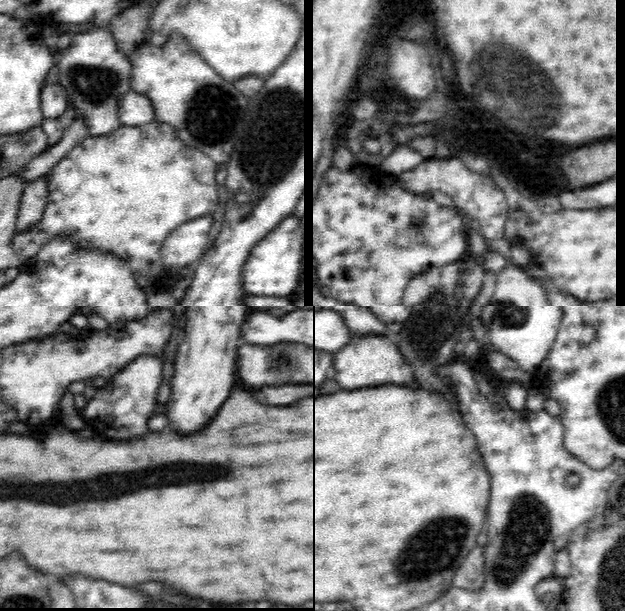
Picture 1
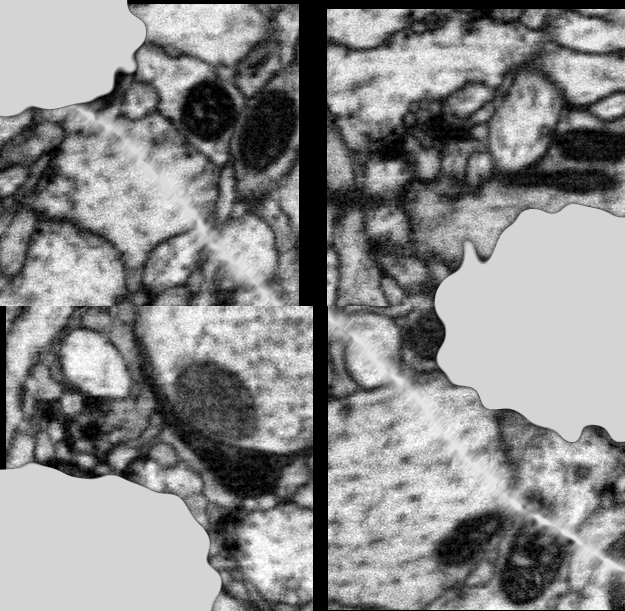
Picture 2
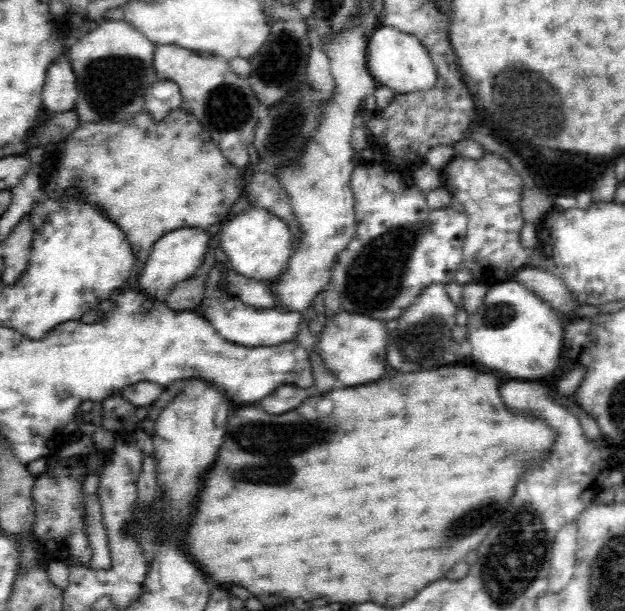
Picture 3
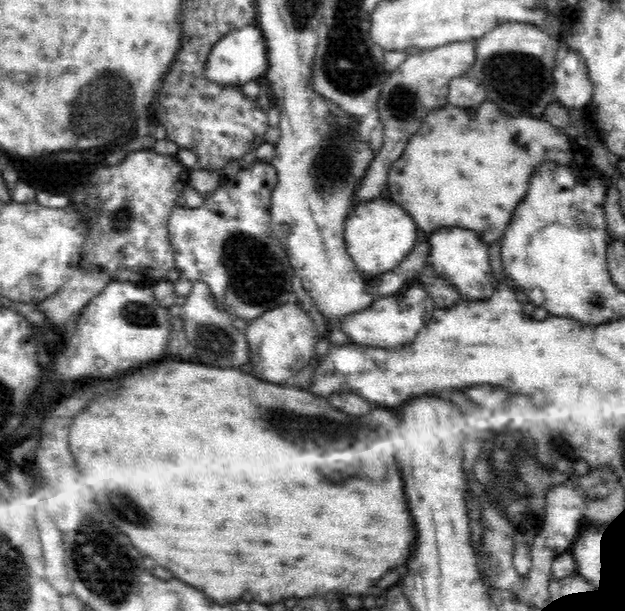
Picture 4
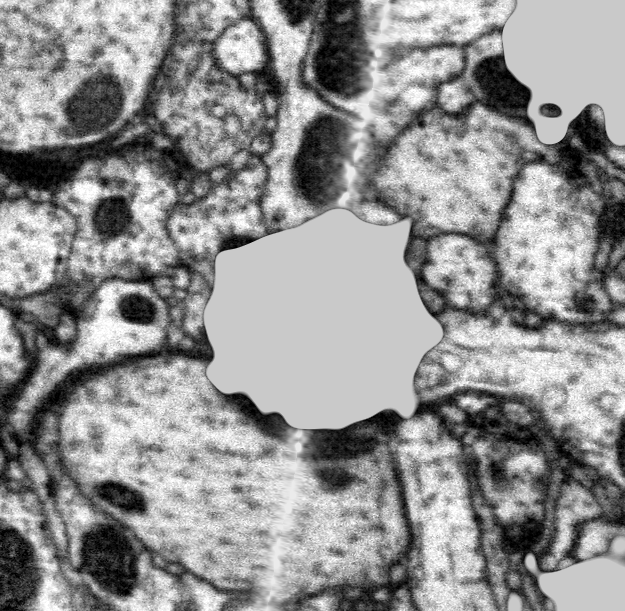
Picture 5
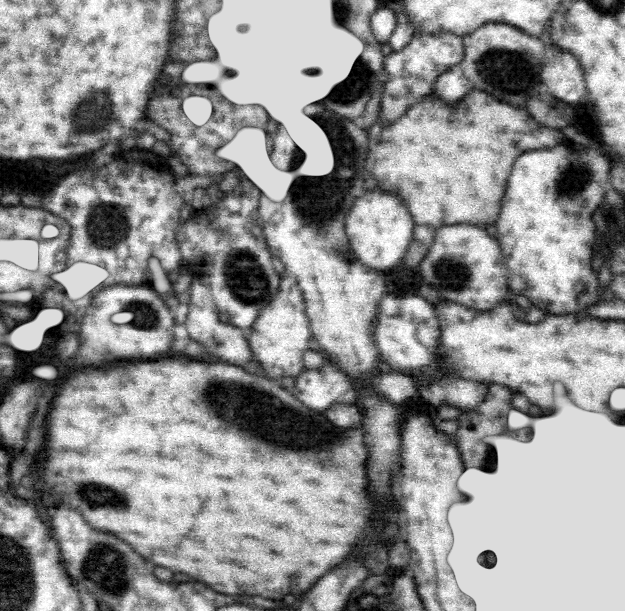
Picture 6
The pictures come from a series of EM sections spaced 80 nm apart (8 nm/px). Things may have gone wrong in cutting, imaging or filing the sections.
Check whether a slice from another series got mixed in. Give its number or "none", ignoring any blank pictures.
none

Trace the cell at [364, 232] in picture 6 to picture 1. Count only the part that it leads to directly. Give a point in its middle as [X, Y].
[275, 268]

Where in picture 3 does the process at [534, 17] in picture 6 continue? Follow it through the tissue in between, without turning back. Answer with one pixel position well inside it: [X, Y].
[230, 24]

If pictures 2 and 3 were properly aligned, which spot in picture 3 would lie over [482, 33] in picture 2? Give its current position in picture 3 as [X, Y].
[150, 326]

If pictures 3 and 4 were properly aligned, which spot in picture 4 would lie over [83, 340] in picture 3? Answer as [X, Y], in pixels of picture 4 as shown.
[548, 339]

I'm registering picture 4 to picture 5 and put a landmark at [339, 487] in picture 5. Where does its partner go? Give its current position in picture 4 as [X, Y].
[334, 480]

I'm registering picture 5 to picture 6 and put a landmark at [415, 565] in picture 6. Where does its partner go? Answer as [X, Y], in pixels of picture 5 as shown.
[414, 571]

